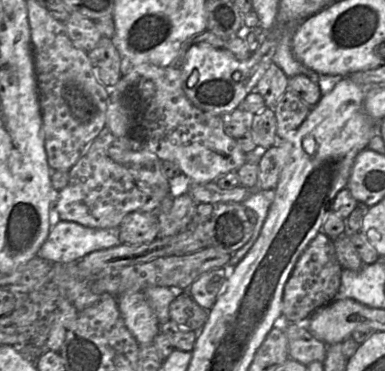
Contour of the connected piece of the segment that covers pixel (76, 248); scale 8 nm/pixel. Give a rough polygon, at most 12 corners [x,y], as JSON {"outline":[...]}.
{"outline":[[56,220],[38,257],[74,264],[122,244],[117,229]]}

